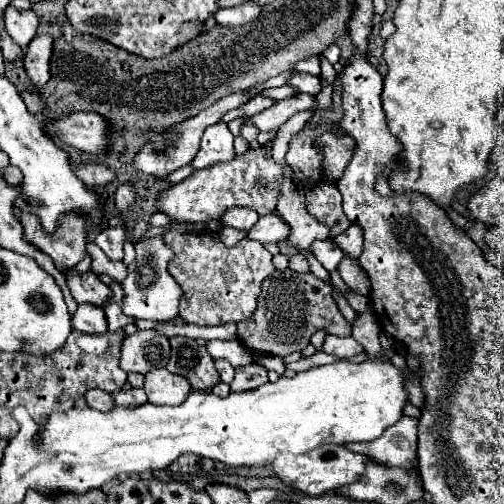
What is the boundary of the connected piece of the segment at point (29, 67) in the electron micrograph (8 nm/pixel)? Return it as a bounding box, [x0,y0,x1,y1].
[23,34,53,88]

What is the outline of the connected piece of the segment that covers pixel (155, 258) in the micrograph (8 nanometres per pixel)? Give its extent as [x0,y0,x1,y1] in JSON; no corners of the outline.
[121,234,181,322]

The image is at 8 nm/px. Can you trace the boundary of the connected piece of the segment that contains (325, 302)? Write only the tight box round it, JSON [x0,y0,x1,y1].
[237,270,351,356]

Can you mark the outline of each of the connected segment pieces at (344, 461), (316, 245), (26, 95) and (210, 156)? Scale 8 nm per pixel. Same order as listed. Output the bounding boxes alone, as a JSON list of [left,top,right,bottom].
[[273,446,369,496],[311,240,343,272],[21,92,43,112],[191,122,235,168]]

